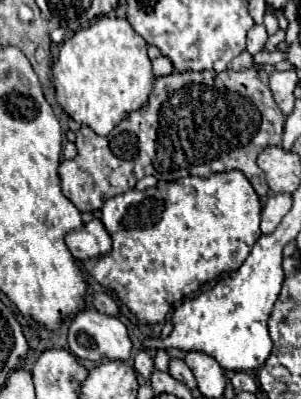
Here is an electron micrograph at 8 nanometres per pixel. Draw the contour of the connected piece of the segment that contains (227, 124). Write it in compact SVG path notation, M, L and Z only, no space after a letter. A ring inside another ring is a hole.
M255 68L241 72L173 72L169 76L155 78L149 102L141 110L129 114L121 124L117 124L109 136L101 138L89 126L81 126L77 130L77 156L73 160L63 160L59 166L61 188L63 194L81 212L95 212L103 208L105 200L133 190L143 176L155 176L157 180L173 182L185 176L209 178L217 172L241 170L255 192L263 198L269 194L269 186L255 160L265 148L281 144L283 126L285 116L275 104L269 86L259 80Z

